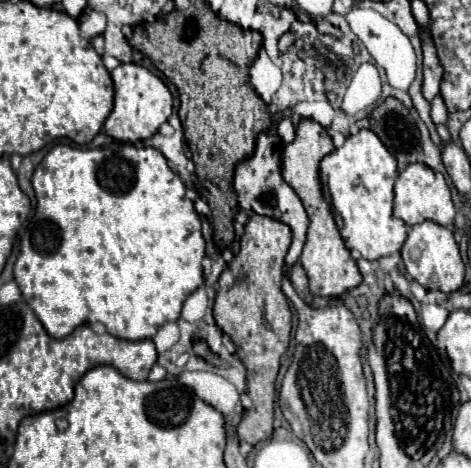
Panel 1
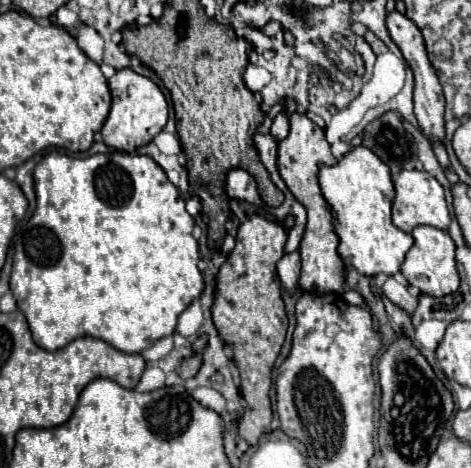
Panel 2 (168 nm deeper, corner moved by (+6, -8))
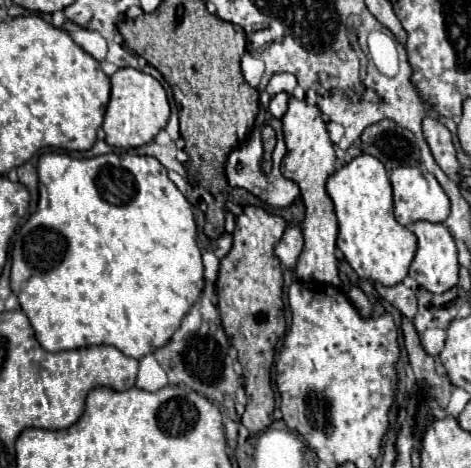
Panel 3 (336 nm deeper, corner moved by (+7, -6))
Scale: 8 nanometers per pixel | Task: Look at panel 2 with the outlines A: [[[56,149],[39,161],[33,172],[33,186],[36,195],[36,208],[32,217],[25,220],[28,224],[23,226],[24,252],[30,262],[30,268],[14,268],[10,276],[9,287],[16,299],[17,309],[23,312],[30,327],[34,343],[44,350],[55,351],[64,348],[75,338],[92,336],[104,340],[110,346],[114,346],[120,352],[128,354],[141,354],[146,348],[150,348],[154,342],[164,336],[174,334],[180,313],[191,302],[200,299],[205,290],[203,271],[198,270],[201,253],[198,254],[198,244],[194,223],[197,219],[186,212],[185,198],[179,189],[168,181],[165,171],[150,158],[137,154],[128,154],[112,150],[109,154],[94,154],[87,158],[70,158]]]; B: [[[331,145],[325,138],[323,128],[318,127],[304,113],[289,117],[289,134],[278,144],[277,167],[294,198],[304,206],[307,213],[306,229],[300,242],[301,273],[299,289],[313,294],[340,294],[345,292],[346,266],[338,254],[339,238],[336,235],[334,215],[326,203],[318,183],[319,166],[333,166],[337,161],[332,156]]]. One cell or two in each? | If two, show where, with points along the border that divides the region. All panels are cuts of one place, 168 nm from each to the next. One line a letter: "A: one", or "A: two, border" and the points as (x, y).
A: one
B: one

